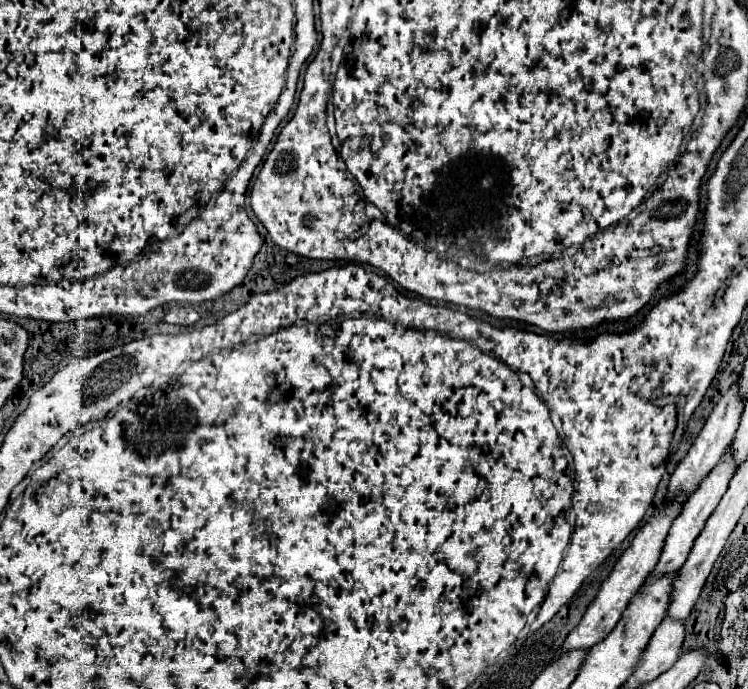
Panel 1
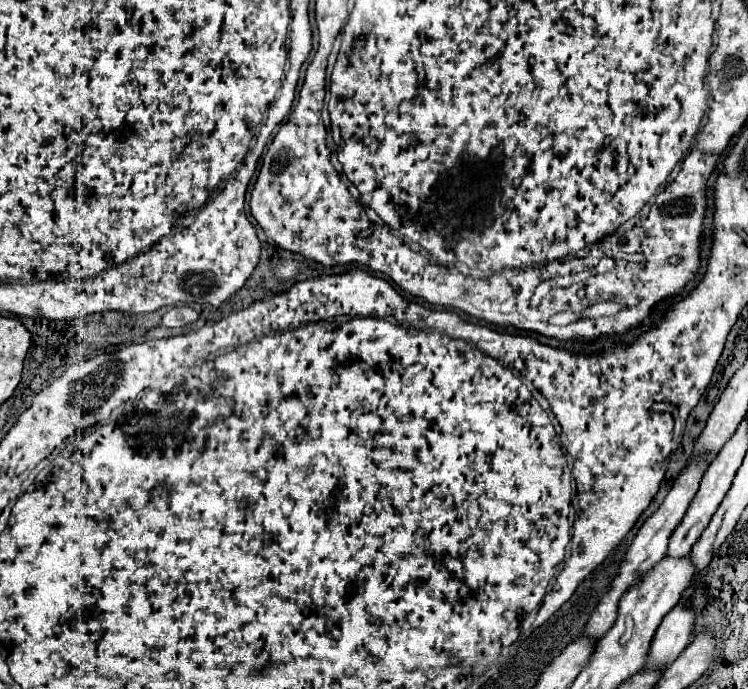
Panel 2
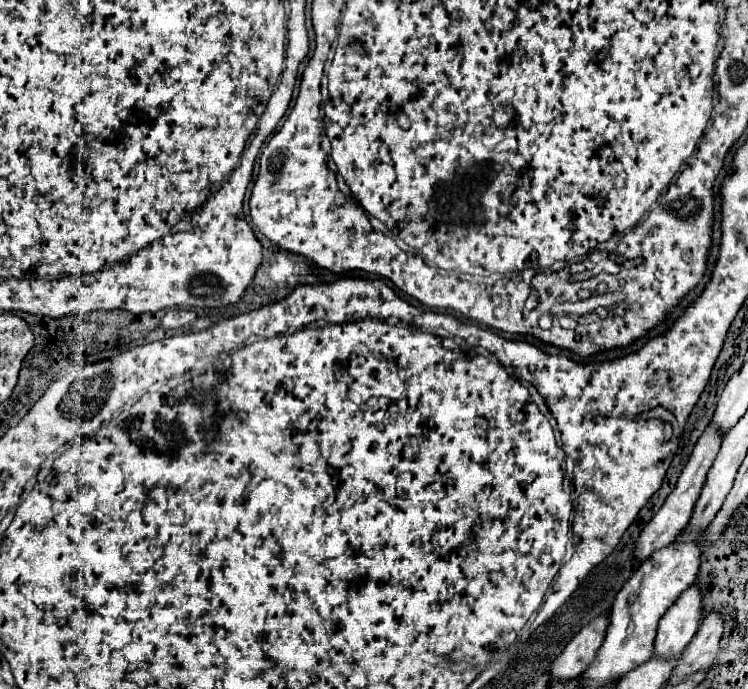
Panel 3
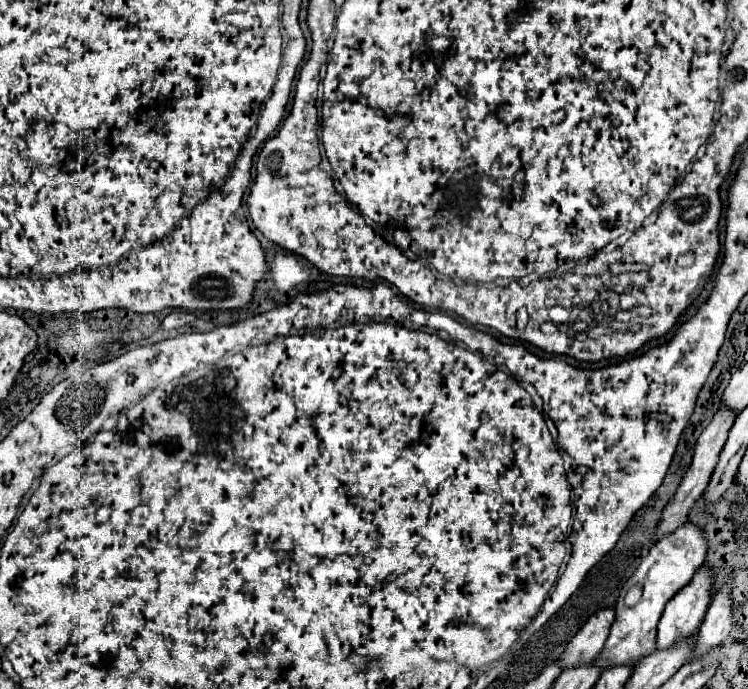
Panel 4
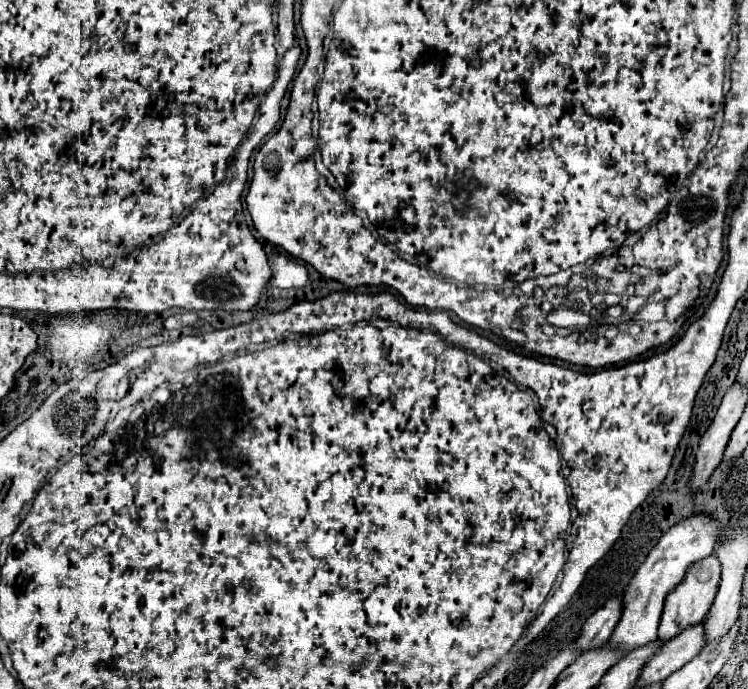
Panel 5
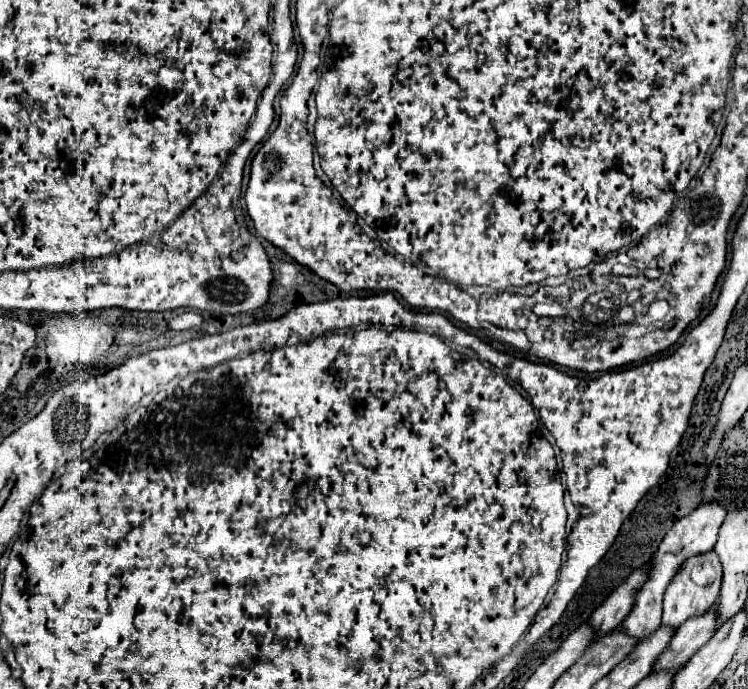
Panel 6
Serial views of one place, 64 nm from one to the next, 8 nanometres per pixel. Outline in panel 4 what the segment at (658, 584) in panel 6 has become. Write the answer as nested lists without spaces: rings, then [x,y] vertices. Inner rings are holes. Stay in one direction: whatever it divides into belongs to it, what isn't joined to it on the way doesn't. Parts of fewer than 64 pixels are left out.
[[[690,522],[650,548],[648,556],[636,568],[634,576],[630,576],[630,580],[624,584],[616,600],[616,618],[610,628],[610,636],[596,658],[596,666],[602,672],[618,666],[620,660],[624,660],[624,666],[634,666],[638,660],[650,656],[656,650],[656,624],[664,612],[666,602],[674,598],[674,594],[678,594],[678,590],[694,578],[698,568],[704,564],[704,558],[706,558],[706,540],[700,528]],[[632,586],[642,586],[642,598],[638,600],[638,604],[628,606],[626,592]]]

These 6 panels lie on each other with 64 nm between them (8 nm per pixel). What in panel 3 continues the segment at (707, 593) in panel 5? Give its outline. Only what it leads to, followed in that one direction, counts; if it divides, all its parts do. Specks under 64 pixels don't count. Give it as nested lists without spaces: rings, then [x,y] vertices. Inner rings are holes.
[[[690,586],[662,616],[654,642],[654,656],[656,658],[680,656],[698,630],[698,624],[702,620],[700,612],[702,612],[700,592],[696,586]]]

